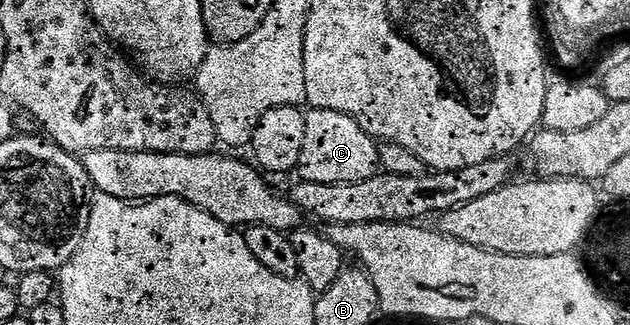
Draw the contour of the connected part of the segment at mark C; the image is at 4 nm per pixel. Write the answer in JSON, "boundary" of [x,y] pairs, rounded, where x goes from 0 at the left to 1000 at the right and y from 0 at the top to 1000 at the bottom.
{"boundary":[[[492,332],[484,342],[486,366],[483,369],[483,437],[479,465],[476,468],[476,492],[473,495],[471,532],[481,560],[563,560],[571,548],[587,548],[600,520],[600,455],[602,440],[587,422],[584,406],[578,406],[578,394],[571,394],[571,382],[565,382],[565,369],[559,357],[552,357],[546,345],[533,345],[522,332]]]}

